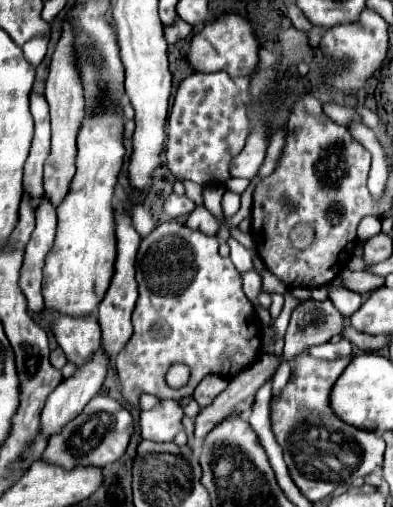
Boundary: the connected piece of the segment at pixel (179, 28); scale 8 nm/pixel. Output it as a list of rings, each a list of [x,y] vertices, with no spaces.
[[[177,18],[173,24],[163,26],[163,32],[165,32],[165,40],[167,40],[167,42],[179,42],[179,40],[183,40],[185,36],[189,36],[191,30],[193,30],[193,26],[189,26],[187,22],[183,22],[183,20],[179,20],[179,18]]]

